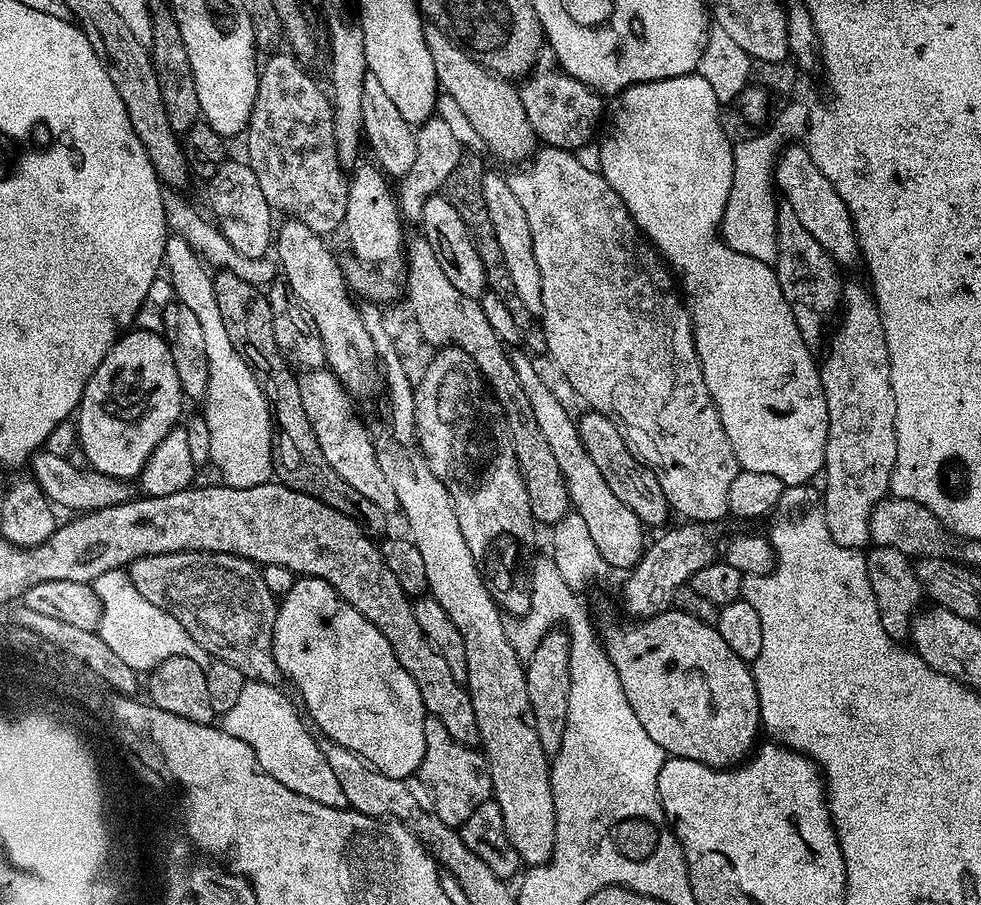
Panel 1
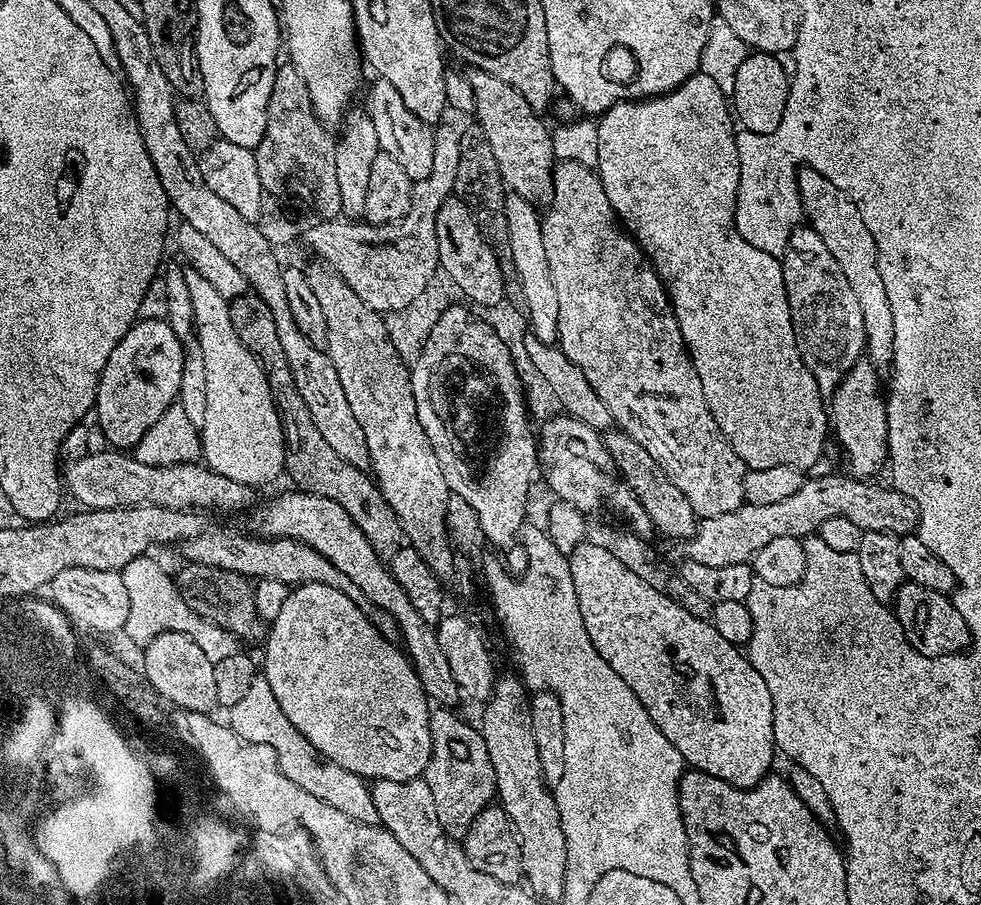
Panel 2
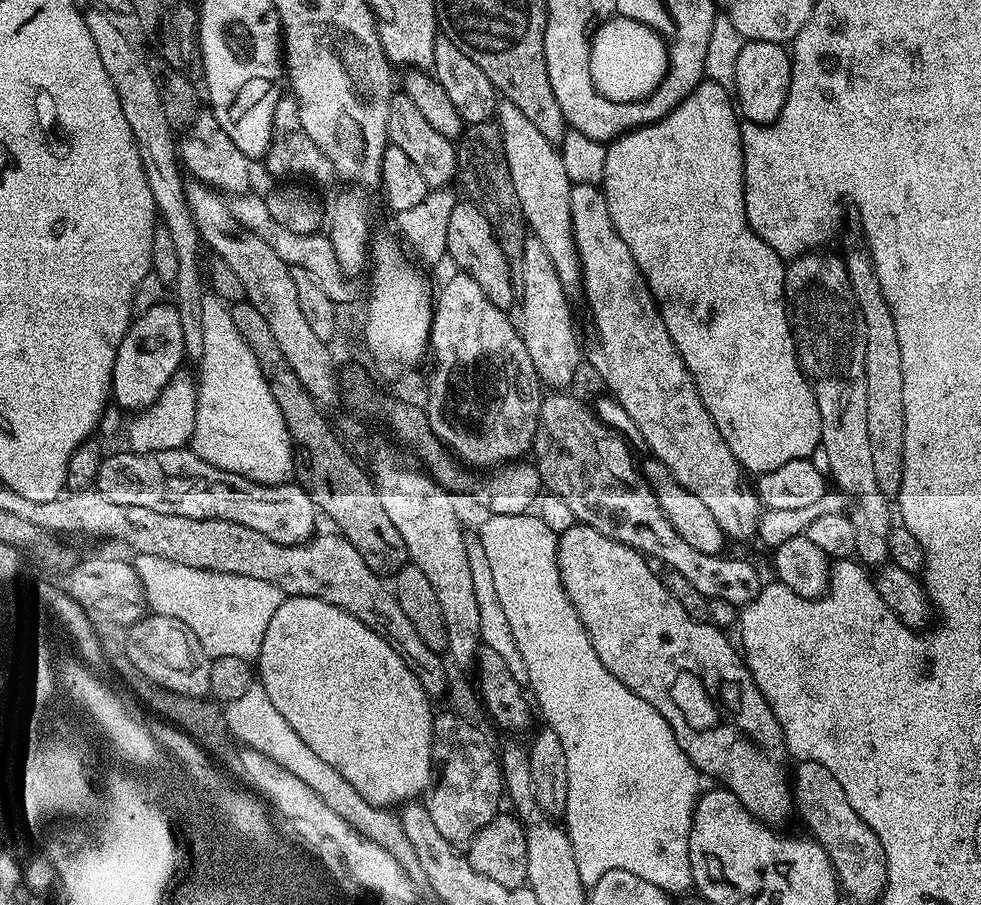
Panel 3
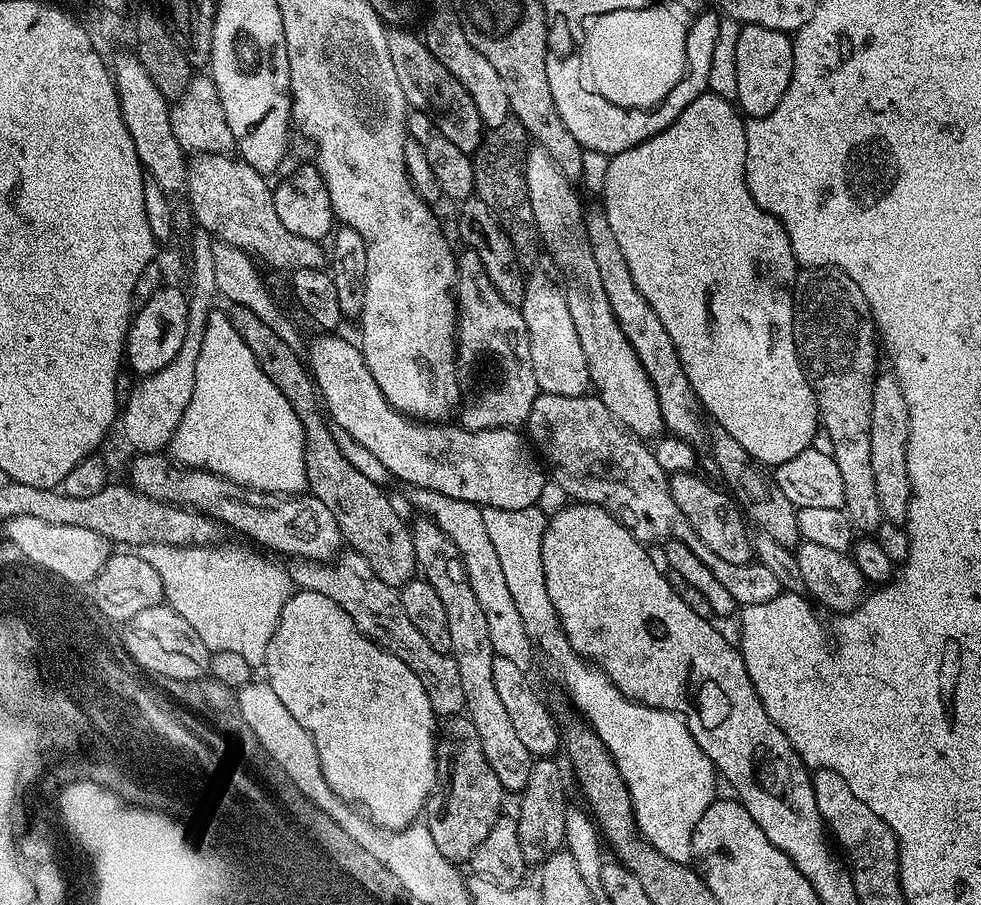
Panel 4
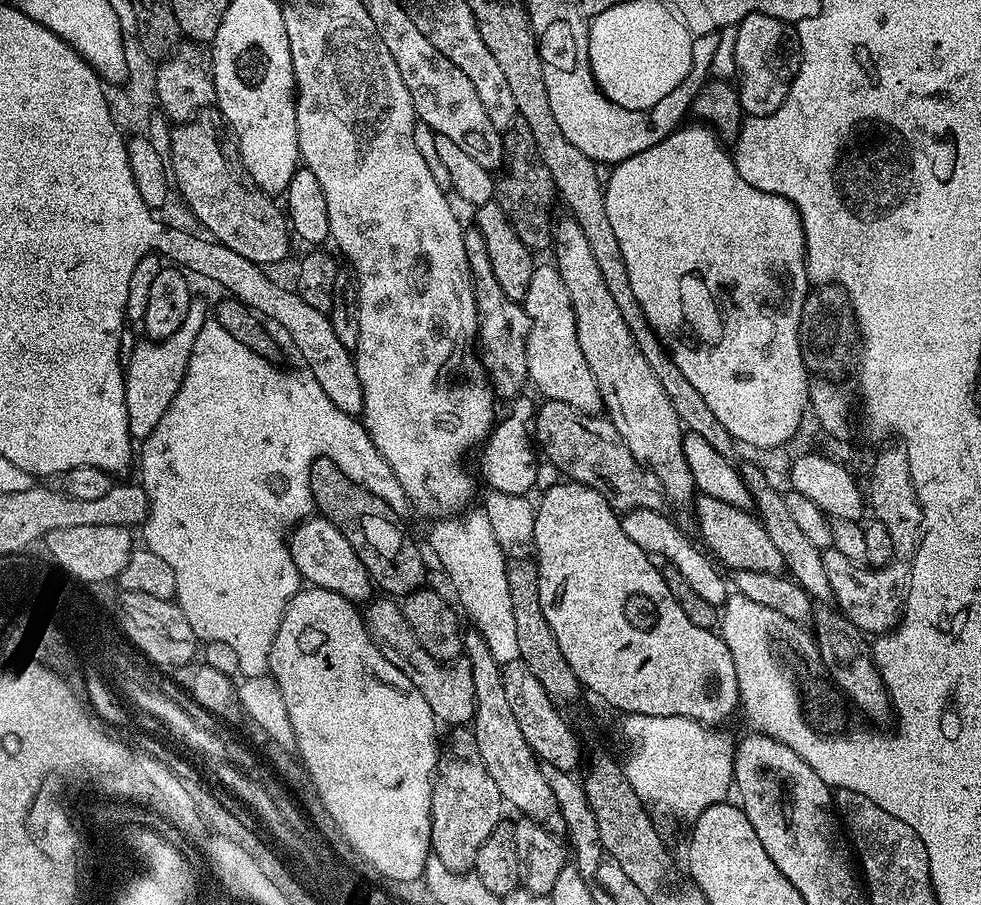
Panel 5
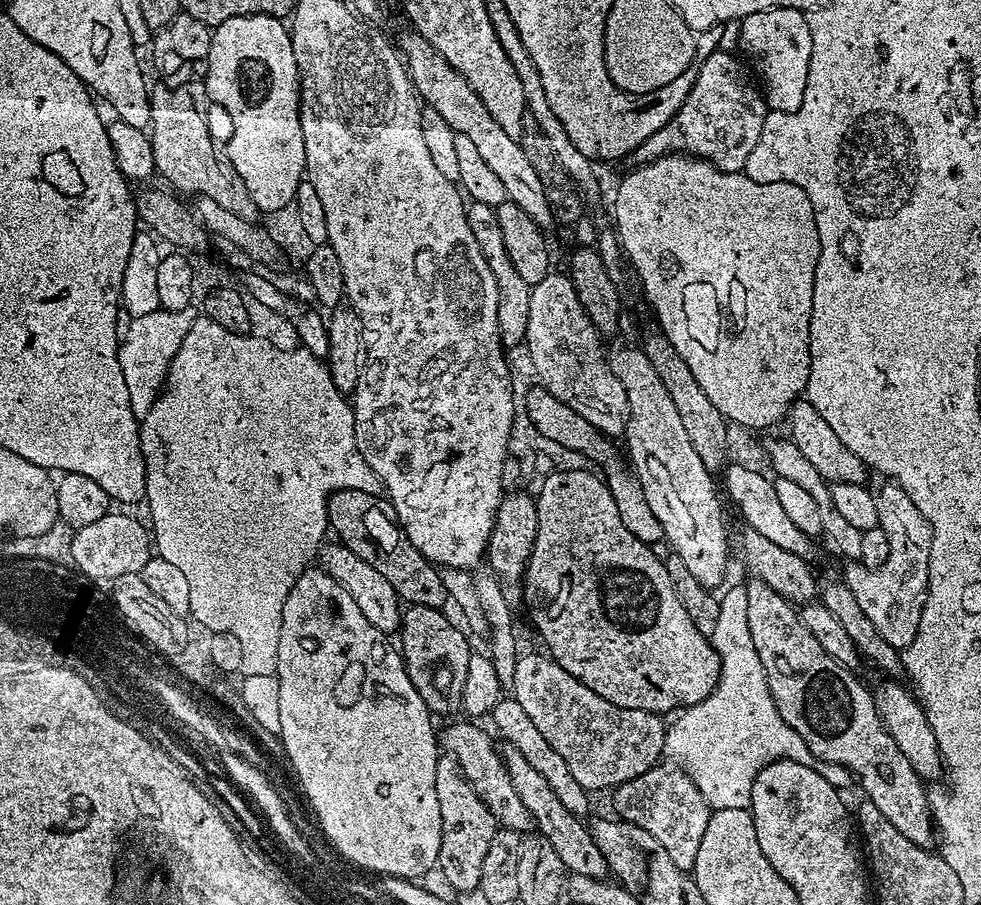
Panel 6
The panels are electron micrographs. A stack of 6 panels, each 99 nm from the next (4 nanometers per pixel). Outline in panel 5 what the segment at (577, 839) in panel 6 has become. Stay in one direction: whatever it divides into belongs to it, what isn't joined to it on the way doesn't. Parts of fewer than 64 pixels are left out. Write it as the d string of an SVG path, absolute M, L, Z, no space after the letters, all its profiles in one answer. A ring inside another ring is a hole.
M475 630L464 632L463 655L474 674L474 731L478 742L478 754L490 778L494 778L494 786L498 786L501 801L507 807L509 804L510 807L517 808L521 817L541 824L549 832L563 833L564 818L554 798L554 790L550 790L550 782L546 782L544 764L538 759L536 751L526 742L522 726L518 726L514 713L510 710L510 702L506 699L502 665L494 658L494 654L490 654L486 638L482 638L482 634Z

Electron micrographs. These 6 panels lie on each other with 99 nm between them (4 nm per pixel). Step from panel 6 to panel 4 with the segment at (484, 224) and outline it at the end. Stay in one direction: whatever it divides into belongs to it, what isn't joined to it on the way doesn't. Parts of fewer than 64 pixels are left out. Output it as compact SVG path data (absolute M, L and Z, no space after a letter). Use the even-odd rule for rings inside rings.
M464 248L456 257L456 375L462 393L462 404L459 409L459 423L470 432L487 428L519 429L527 421L530 406L538 395L534 366L530 358L530 338L526 330L524 313L520 308L510 306L498 290L494 290L494 282L490 282L490 274L486 274L486 266L482 266L482 258L474 254L474 250Z

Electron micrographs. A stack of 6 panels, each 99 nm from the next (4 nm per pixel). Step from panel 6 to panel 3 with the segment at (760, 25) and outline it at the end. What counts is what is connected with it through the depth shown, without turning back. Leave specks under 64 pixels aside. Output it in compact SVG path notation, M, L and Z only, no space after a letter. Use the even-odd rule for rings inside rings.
M761 40L741 43L736 63L734 103L747 123L773 124L782 114L782 106L786 106L791 81L792 58L785 45Z

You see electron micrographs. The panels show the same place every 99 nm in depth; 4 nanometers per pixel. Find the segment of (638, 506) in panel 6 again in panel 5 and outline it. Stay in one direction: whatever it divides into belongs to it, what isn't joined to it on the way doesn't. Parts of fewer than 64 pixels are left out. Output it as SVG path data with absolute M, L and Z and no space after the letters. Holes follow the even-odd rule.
M635 508L633 512L626 512L620 516L622 530L630 537L630 542L642 546L642 550L653 558L659 558L664 564L673 564L686 583L698 593L706 602L717 606L723 605L730 595L730 584L725 573L714 563L713 557L699 543L691 544L686 537L680 533L680 528L672 520L664 517L663 511L654 508Z

